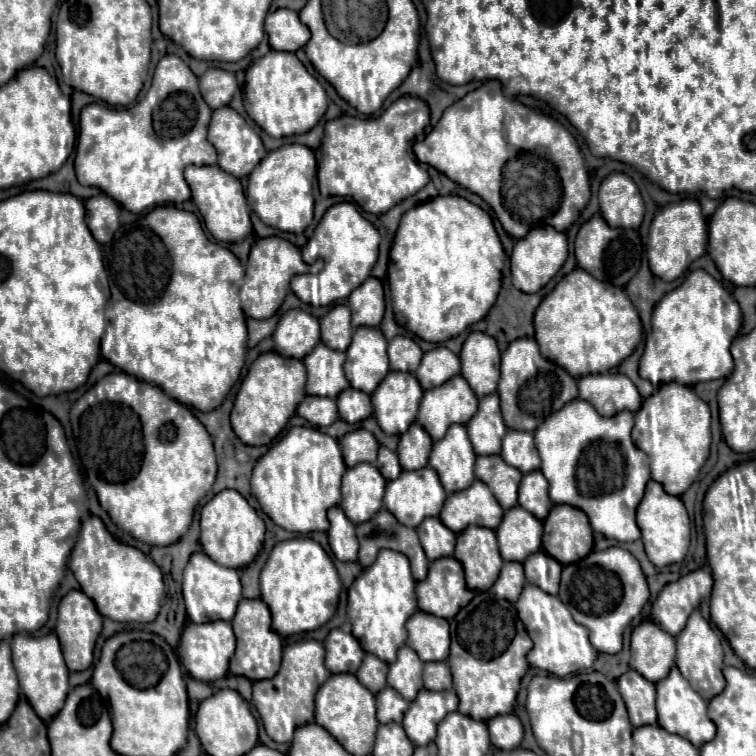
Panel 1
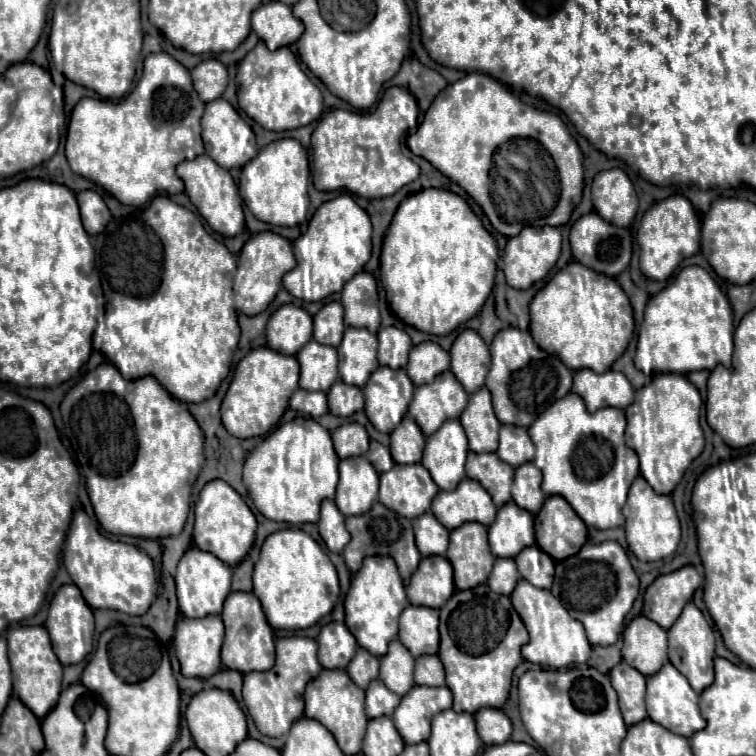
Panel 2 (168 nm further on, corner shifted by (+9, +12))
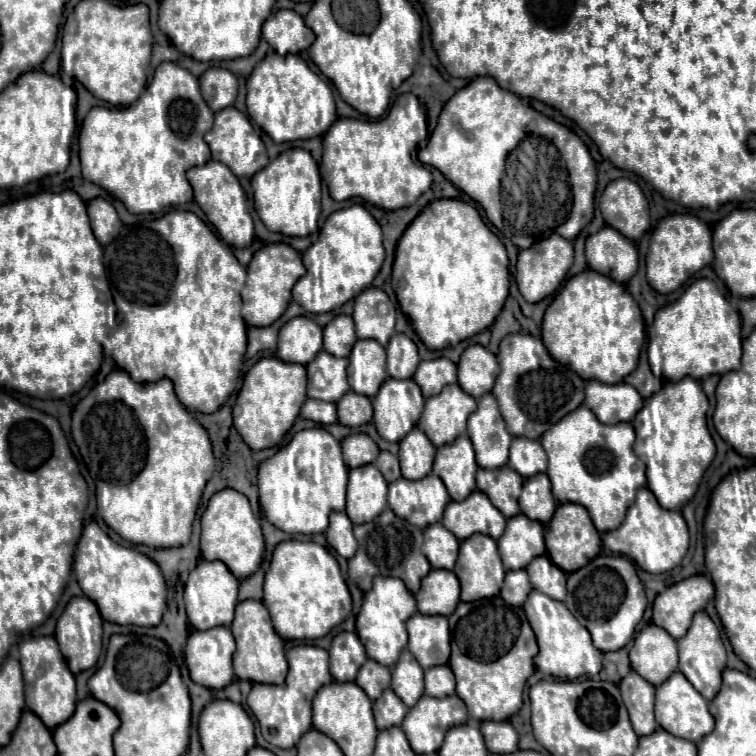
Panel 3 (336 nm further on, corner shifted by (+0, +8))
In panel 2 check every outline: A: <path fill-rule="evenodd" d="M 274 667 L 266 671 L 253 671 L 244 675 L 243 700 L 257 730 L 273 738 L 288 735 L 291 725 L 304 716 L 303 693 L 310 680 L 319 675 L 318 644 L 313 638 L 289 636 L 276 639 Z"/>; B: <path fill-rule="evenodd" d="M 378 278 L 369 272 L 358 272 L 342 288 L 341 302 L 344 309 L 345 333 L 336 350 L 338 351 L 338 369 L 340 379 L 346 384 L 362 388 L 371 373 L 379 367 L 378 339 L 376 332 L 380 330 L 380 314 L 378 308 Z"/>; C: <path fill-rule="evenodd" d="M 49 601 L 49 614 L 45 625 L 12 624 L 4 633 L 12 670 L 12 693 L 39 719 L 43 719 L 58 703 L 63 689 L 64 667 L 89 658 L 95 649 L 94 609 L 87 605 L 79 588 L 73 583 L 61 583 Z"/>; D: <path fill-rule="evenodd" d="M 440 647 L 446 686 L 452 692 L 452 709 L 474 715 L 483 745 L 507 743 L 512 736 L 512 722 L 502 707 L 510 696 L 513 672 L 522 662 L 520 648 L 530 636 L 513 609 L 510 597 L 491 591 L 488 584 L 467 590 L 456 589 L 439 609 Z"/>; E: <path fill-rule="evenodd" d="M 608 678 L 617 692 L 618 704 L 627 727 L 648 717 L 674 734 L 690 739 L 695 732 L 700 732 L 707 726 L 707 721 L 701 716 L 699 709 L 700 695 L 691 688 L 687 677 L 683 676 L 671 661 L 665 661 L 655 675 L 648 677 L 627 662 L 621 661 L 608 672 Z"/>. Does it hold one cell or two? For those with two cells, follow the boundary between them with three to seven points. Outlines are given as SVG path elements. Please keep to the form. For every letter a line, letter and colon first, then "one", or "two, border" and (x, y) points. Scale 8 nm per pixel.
A: one
B: two, border (346, 327), (365, 327), (375, 334)
C: two, border (44, 625), (51, 647), (63, 667)
D: two, border (501, 709), (499, 707), (481, 707), (473, 714)
E: two, border (646, 677), (645, 708), (648, 716)

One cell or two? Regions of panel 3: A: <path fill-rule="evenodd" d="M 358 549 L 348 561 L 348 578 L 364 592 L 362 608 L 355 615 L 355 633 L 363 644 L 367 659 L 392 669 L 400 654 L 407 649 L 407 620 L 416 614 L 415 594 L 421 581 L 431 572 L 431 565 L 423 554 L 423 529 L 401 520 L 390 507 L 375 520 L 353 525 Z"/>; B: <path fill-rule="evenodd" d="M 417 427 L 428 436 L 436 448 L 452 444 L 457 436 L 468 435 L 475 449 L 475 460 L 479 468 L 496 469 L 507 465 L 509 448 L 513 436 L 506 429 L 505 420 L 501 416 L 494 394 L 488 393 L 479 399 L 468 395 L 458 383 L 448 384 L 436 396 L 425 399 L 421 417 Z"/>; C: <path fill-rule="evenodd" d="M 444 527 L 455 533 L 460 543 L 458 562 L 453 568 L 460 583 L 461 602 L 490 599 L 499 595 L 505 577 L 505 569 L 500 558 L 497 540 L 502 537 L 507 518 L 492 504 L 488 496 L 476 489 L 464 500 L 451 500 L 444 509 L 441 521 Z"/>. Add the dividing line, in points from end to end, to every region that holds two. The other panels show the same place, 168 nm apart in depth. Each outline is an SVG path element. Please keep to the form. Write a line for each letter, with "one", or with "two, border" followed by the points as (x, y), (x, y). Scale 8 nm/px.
A: two, border (364, 592), (371, 587), (372, 580), (377, 575), (391, 575), (401, 579), (414, 595)
B: two, border (477, 399), (476, 407), (466, 421), (467, 434)
C: two, border (496, 540), (489, 535), (477, 532), (461, 541)

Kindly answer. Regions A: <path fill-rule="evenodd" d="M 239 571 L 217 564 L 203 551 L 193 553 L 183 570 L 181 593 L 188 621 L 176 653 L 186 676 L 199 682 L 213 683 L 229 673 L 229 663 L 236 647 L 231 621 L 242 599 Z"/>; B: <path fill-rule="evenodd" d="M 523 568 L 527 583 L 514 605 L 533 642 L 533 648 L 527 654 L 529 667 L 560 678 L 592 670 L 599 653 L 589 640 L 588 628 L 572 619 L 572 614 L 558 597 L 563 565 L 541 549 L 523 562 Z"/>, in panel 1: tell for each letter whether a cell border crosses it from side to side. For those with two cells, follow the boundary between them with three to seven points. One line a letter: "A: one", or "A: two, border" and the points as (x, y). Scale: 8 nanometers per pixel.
A: two, border (188, 620), (200, 623), (223, 619), (230, 622)
B: two, border (527, 583), (532, 583), (549, 594), (557, 595)

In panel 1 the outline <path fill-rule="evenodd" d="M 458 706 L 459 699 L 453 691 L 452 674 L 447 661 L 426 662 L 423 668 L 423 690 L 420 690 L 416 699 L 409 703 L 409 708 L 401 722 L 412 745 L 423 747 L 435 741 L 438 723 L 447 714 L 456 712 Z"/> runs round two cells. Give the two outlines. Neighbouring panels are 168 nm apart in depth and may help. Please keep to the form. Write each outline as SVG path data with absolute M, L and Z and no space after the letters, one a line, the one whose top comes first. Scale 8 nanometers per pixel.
M447 661L426 662L423 668L423 689L453 691L452 674Z
M420 690L416 699L409 703L401 722L412 745L423 747L435 741L438 723L447 714L456 712L458 706L459 699L454 691Z

